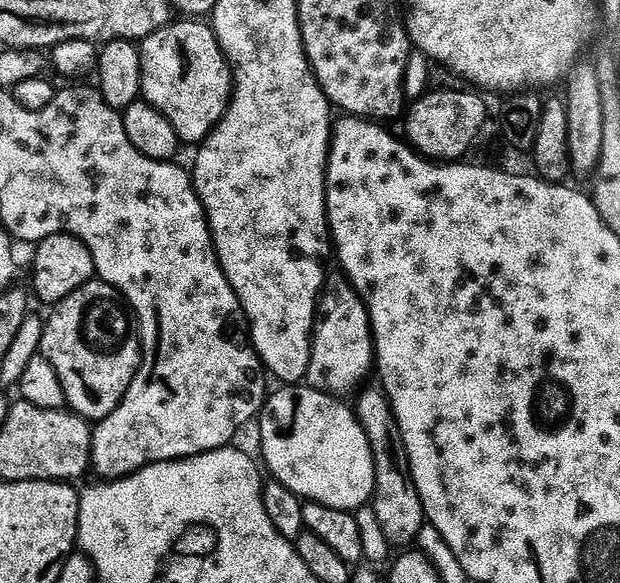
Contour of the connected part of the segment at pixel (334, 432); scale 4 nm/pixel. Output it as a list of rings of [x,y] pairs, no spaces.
[[[306,383],[298,385],[288,385],[279,387],[275,394],[266,398],[265,404],[261,410],[261,416],[258,418],[257,426],[259,425],[259,441],[263,444],[263,457],[261,456],[262,464],[265,466],[266,472],[272,473],[274,480],[280,485],[284,485],[289,491],[293,491],[300,499],[307,501],[316,501],[322,505],[329,507],[337,507],[348,511],[358,511],[368,504],[375,496],[375,474],[372,469],[372,450],[370,439],[367,437],[366,430],[363,429],[362,422],[350,404],[346,405],[346,400],[340,399],[338,396],[323,392],[322,389],[313,389]]]

